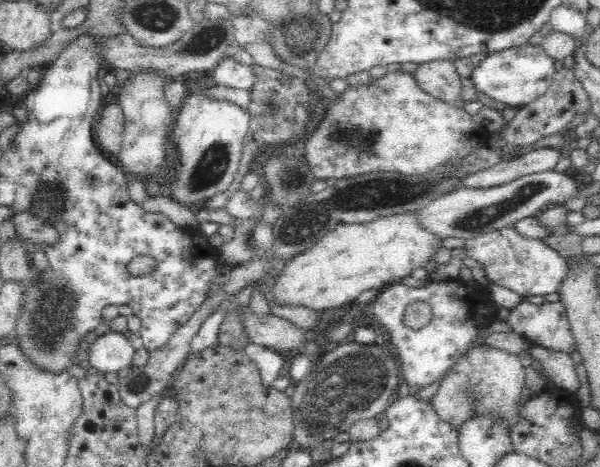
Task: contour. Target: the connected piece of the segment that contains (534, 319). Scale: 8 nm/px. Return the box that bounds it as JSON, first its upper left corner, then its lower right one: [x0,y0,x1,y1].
[506,297,576,353]

